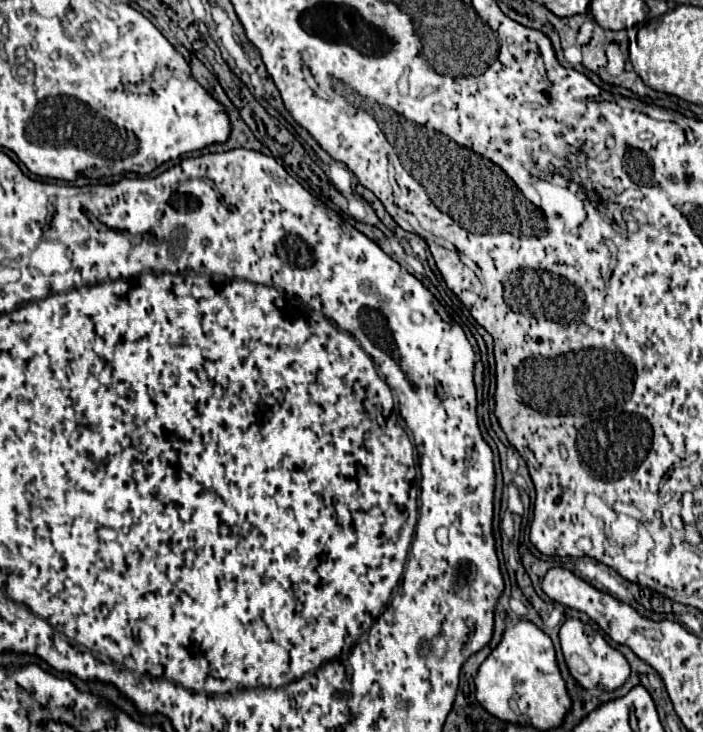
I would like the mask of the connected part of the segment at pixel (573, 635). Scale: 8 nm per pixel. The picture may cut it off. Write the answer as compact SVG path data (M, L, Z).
M567 618L565 624L559 630L561 638L561 650L567 662L567 668L571 676L583 686L583 688L595 688L601 686L603 690L615 690L621 688L623 682L629 678L629 662L621 652L609 646L609 642L595 630L589 630L581 620Z

